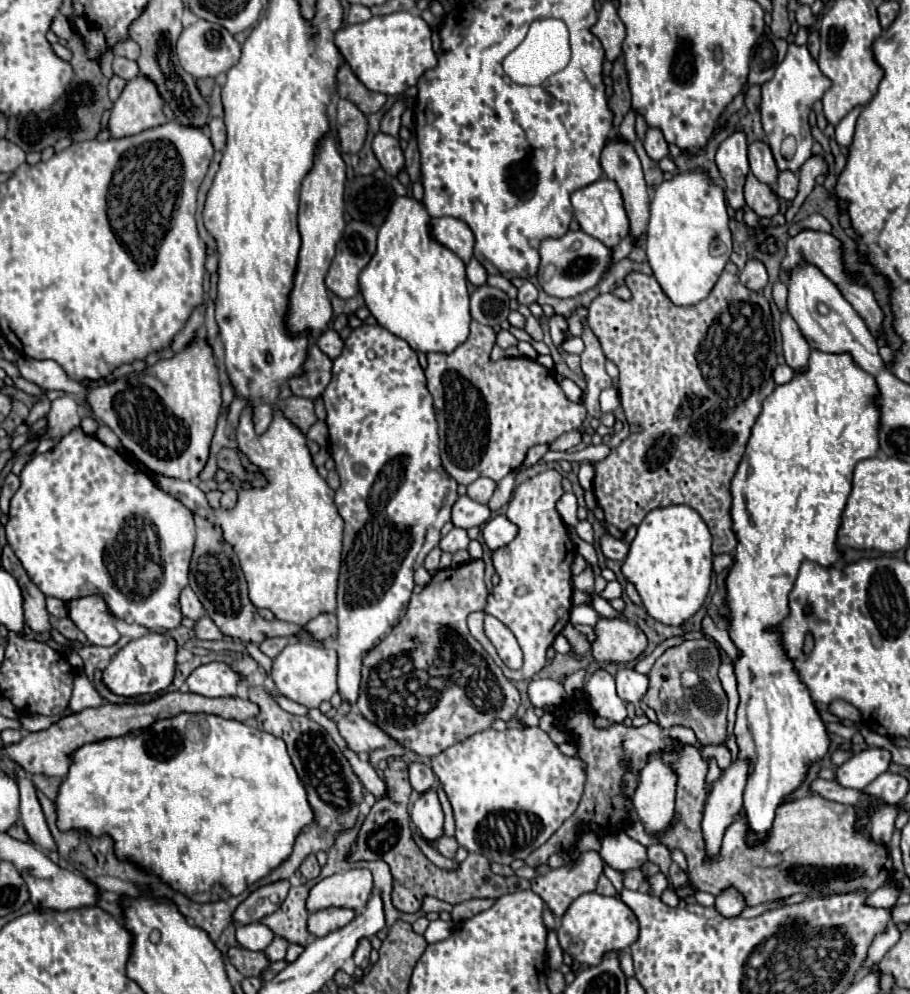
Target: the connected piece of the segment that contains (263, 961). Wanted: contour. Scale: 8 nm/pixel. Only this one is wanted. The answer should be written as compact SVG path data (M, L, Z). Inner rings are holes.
M229 947L227 959L247 977L261 977L263 971L271 965L263 951L249 951L245 947Z

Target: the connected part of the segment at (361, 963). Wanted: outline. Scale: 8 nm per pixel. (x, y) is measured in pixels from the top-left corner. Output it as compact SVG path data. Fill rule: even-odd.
M361 939L359 941L359 947L355 949L355 955L353 955L353 961L357 967L365 969L369 965L369 953L371 953L371 943L369 939Z

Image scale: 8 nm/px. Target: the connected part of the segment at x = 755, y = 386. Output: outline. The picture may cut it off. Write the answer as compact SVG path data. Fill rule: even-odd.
M727 263L717 285L713 287L711 295L707 299L703 299L701 303L693 305L693 307L677 307L669 301L669 297L663 293L663 289L659 287L659 283L649 277L649 275L641 275L641 273L631 273L627 277L627 287L631 291L631 299L629 301L621 301L615 295L607 293L607 295L599 295L587 313L587 323L593 329L593 333L597 335L597 339L603 345L603 351L607 355L607 359L611 359L617 367L619 367L619 399L621 399L621 407L625 411L627 421L631 423L641 423L643 431L641 433L631 433L619 447L615 447L611 451L609 457L605 457L603 461L595 463L595 477L593 477L593 493L597 499L597 505L603 509L605 513L605 521L609 525L615 525L617 529L625 531L631 525L639 525L645 515L657 507L667 507L667 505L689 505L693 507L701 519L707 523L711 535L713 535L713 555L721 555L721 553L733 553L737 547L737 539L731 527L731 479L741 463L741 457L745 453L749 435L751 435L751 427L755 425L759 413L761 413L761 405L765 395L771 395L775 391L775 381L773 381L773 369L777 367L777 355L775 355L775 335L773 335L773 321L771 321L771 311L769 311L769 301L763 297L763 293L755 293L749 291L741 281L739 281L739 269L735 263Z

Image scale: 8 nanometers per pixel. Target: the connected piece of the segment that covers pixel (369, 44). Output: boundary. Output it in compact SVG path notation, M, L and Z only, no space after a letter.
M397 11L391 15L375 15L365 23L345 25L335 33L335 47L343 55L345 63L357 75L357 79L369 89L383 95L399 95L407 87L417 85L419 77L437 65L435 51L431 47L431 29L409 11Z

